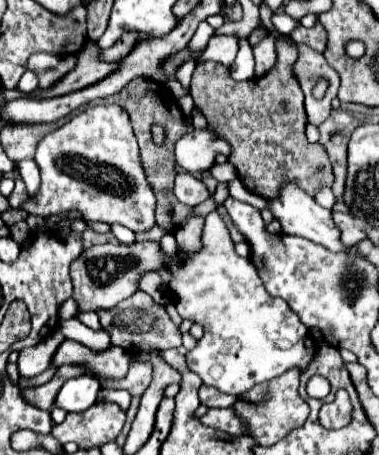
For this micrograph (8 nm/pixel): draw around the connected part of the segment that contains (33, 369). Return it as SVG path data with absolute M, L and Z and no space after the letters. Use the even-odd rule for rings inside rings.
M54 331L50 337L46 337L42 343L22 349L20 357L18 357L18 369L22 377L36 377L42 371L48 369L52 355L56 353L58 345L64 341L60 331Z

